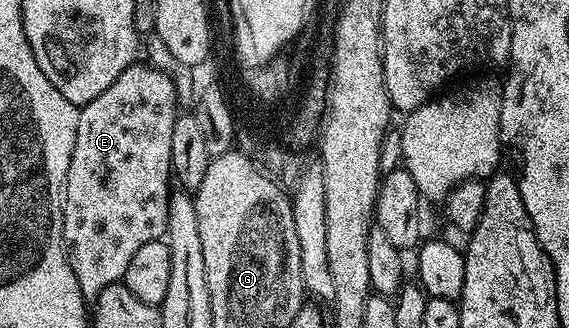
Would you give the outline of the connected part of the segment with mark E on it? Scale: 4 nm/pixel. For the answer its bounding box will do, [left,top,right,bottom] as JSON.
[64,62,178,301]

